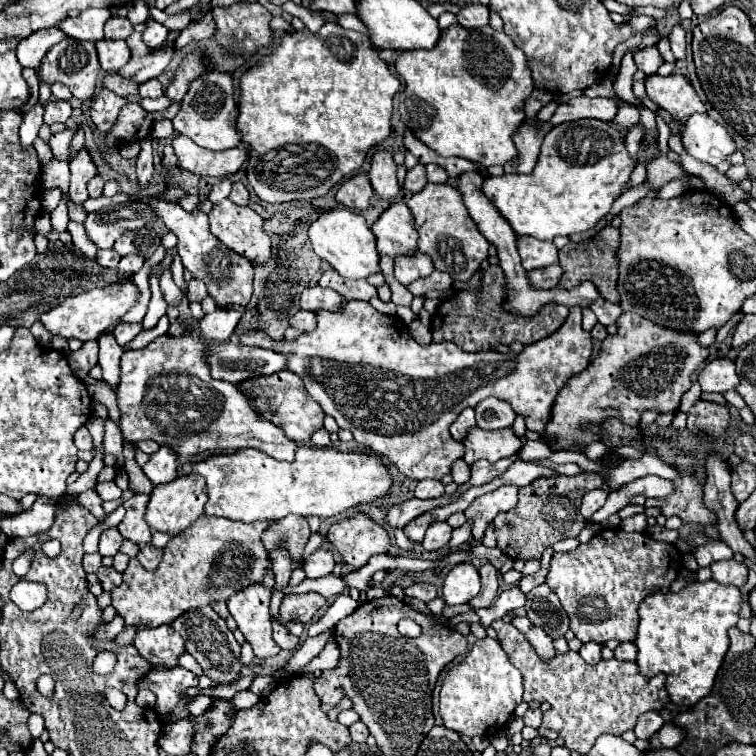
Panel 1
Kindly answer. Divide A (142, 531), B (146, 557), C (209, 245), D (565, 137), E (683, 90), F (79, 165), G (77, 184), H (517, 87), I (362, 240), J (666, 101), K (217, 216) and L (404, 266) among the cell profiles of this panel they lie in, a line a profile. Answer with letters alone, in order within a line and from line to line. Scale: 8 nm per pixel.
A
B
C
D
E J
F G
H
I
K
L

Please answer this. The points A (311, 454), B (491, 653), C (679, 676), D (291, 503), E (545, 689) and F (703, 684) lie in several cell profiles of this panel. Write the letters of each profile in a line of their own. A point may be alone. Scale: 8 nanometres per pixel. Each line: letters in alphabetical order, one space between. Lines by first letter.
A D
B
C F
E

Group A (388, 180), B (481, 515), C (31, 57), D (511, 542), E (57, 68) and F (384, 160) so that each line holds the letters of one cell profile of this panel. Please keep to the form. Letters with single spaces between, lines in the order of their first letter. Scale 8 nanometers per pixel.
A F
B
C
D
E

